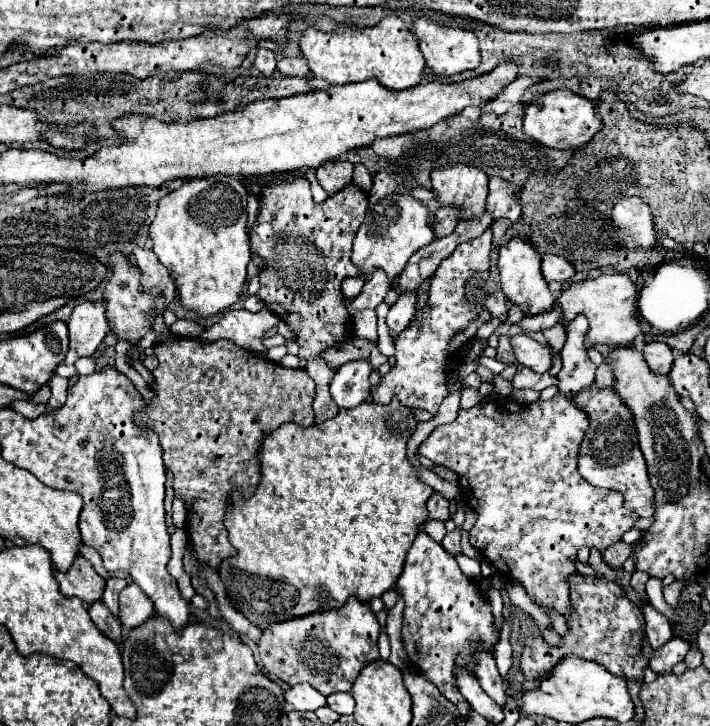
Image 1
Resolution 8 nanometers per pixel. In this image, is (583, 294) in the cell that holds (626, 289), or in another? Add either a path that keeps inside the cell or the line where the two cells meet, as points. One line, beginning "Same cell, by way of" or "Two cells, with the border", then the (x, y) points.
Same cell, by way of (604, 299)

